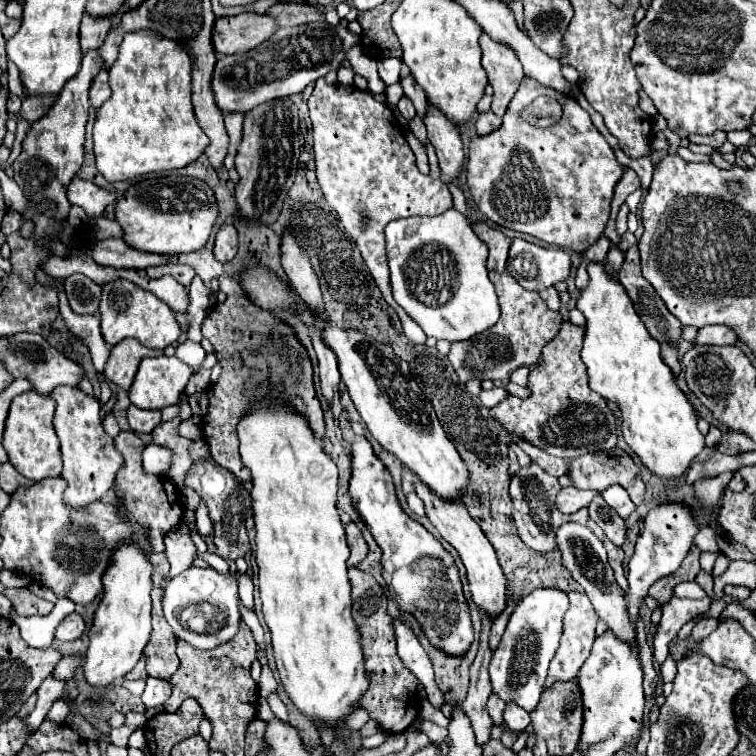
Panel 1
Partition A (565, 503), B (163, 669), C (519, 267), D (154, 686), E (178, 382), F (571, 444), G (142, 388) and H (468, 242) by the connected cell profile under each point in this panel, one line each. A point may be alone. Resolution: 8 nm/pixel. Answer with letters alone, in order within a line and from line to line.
A
B
C
D
E G
F
H

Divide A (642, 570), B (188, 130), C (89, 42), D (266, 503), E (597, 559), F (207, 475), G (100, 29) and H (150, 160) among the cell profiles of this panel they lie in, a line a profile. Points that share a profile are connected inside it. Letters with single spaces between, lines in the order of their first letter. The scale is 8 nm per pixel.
A
B H
C G
D
E
F

